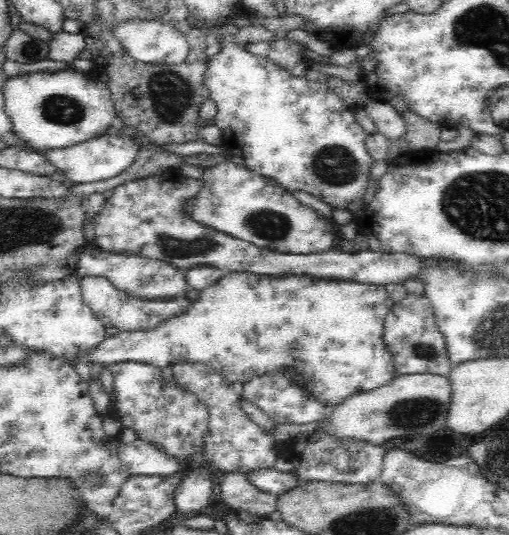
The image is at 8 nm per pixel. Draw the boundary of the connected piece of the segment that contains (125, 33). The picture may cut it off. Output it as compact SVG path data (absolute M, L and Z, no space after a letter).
M157 19L120 22L114 35L127 55L139 62L178 65L189 54L184 34Z

